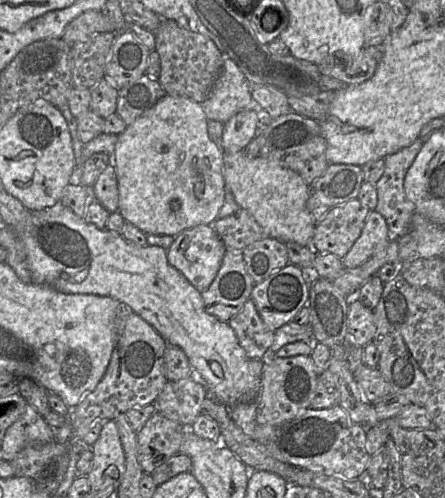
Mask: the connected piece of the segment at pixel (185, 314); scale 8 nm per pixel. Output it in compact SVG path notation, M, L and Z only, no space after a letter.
M60 201L51 208L41 211L32 211L29 217L29 223L24 229L16 229L16 235L24 245L27 264L31 273L32 283L41 285L50 285L54 289L63 293L72 294L94 294L103 297L109 297L124 304L131 312L136 313L148 324L150 324L167 342L167 344L181 348L188 357L193 369L193 375L204 384L209 392L212 392L216 399L226 405L229 409L241 402L254 401L261 389L262 373L264 366L264 356L262 359L249 358L245 350L239 344L238 338L227 322L223 322L215 316L207 313L201 293L167 260L167 251L159 246L139 247L132 242L126 241L122 235L108 229L99 230L94 225L87 223L84 218L75 215L70 209L64 207Z

